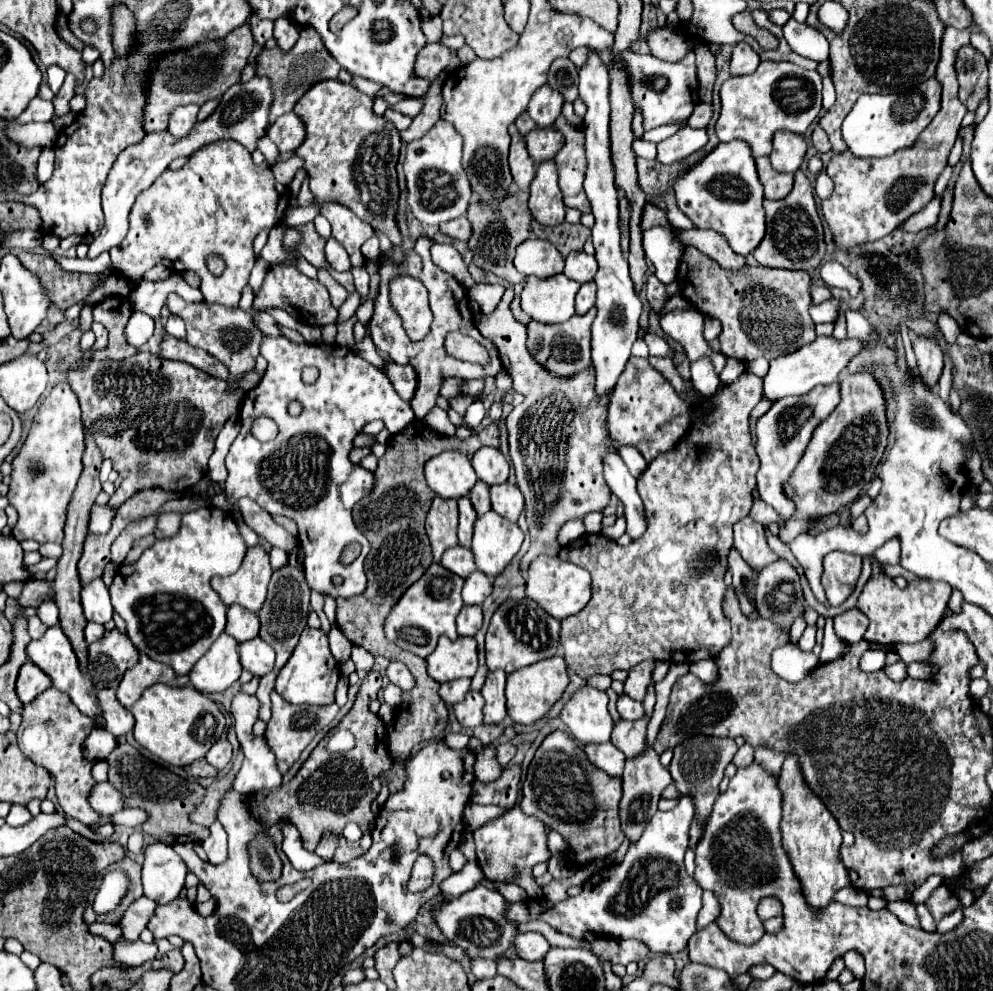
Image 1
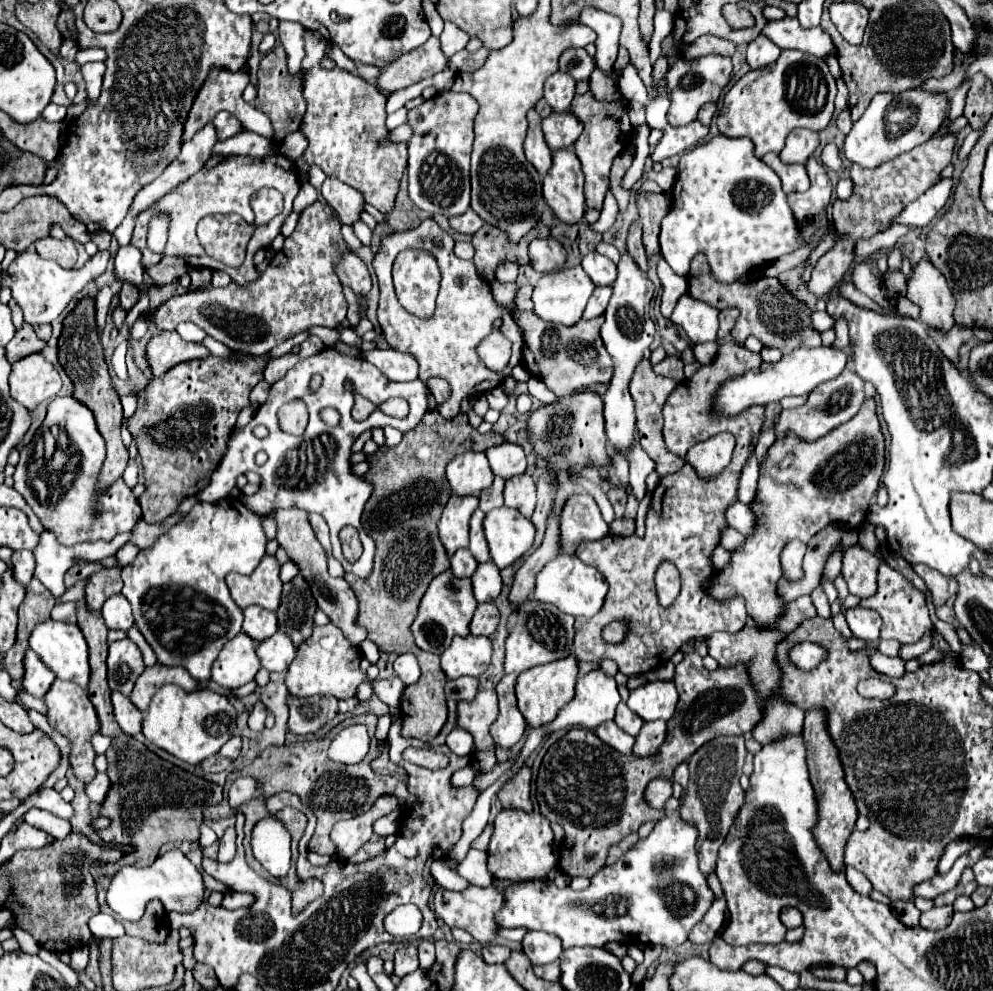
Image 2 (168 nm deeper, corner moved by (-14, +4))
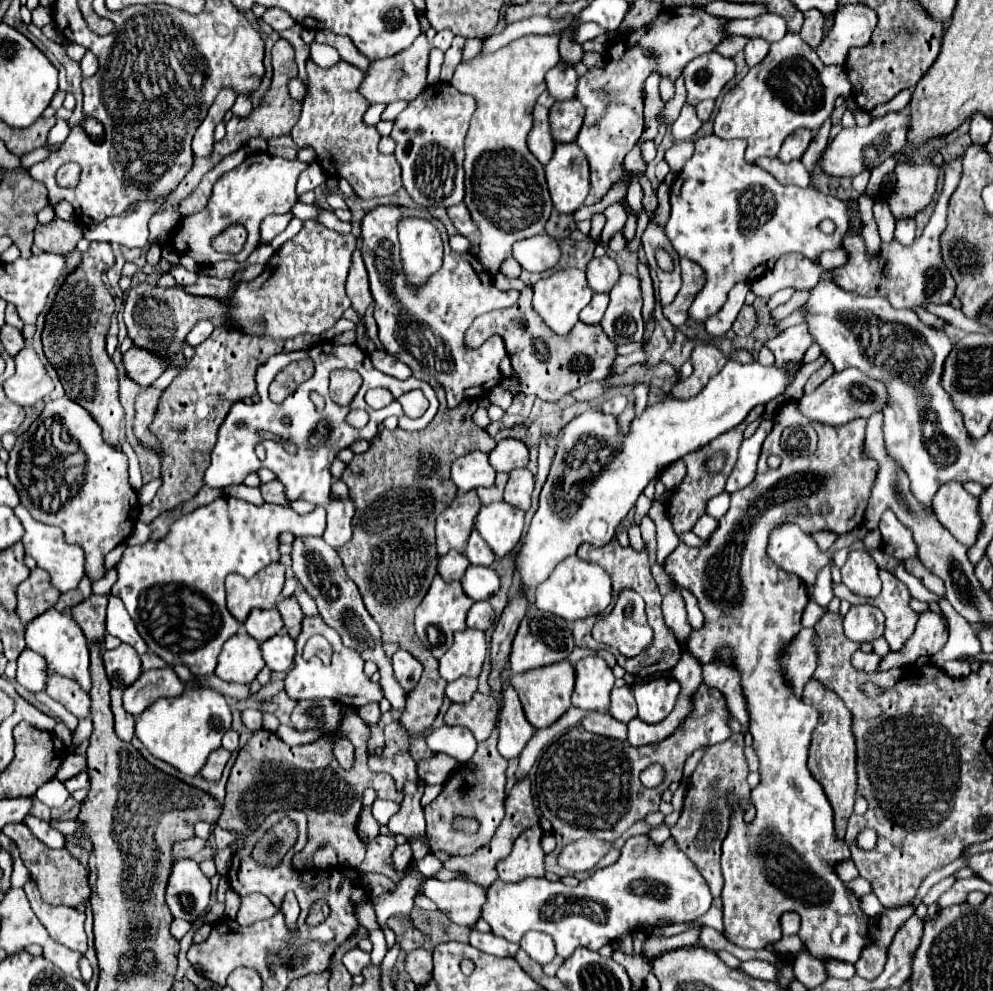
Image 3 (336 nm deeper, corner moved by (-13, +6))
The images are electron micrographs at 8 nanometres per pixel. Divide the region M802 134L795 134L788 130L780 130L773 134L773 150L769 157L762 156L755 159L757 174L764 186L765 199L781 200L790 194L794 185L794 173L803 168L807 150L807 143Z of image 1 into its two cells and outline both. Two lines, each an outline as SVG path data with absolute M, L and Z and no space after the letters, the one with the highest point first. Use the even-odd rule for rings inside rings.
M780 130L773 134L773 150L769 154L772 168L777 172L792 173L803 168L807 143L802 134Z
M766 156L756 158L755 165L758 177L764 186L765 199L781 200L790 194L794 185L794 174L777 172Z

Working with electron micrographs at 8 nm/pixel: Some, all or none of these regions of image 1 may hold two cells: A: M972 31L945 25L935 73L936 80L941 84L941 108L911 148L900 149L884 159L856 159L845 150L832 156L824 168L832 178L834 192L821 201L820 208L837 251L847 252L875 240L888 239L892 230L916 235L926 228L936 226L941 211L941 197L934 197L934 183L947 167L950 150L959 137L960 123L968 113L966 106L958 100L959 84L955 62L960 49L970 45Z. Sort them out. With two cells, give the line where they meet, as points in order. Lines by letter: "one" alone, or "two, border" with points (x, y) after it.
A: two, border (933, 196), (924, 207), (909, 215), (900, 224), (900, 229)

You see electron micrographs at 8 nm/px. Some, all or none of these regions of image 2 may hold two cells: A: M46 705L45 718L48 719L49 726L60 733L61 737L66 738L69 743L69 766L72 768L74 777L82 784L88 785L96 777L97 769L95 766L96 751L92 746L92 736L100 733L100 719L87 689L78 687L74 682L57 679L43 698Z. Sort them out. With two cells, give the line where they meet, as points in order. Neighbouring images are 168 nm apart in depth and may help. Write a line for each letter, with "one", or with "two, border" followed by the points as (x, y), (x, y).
A: one

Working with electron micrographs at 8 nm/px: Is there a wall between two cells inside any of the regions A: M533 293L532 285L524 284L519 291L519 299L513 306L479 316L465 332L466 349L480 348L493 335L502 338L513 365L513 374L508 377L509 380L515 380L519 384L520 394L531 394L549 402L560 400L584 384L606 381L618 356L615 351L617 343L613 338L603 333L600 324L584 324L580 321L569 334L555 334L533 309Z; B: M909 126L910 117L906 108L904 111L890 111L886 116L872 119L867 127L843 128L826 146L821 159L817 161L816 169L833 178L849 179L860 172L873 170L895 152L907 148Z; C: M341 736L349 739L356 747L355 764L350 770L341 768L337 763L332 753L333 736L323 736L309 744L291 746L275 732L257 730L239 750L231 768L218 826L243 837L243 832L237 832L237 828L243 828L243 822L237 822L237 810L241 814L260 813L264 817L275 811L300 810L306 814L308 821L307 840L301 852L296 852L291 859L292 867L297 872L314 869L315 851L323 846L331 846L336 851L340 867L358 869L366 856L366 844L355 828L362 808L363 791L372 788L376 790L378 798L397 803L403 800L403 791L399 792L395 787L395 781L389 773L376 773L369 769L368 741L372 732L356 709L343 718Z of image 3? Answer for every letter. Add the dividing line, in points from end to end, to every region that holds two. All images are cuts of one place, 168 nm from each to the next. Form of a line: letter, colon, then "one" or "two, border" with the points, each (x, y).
A: one
B: one
C: one

